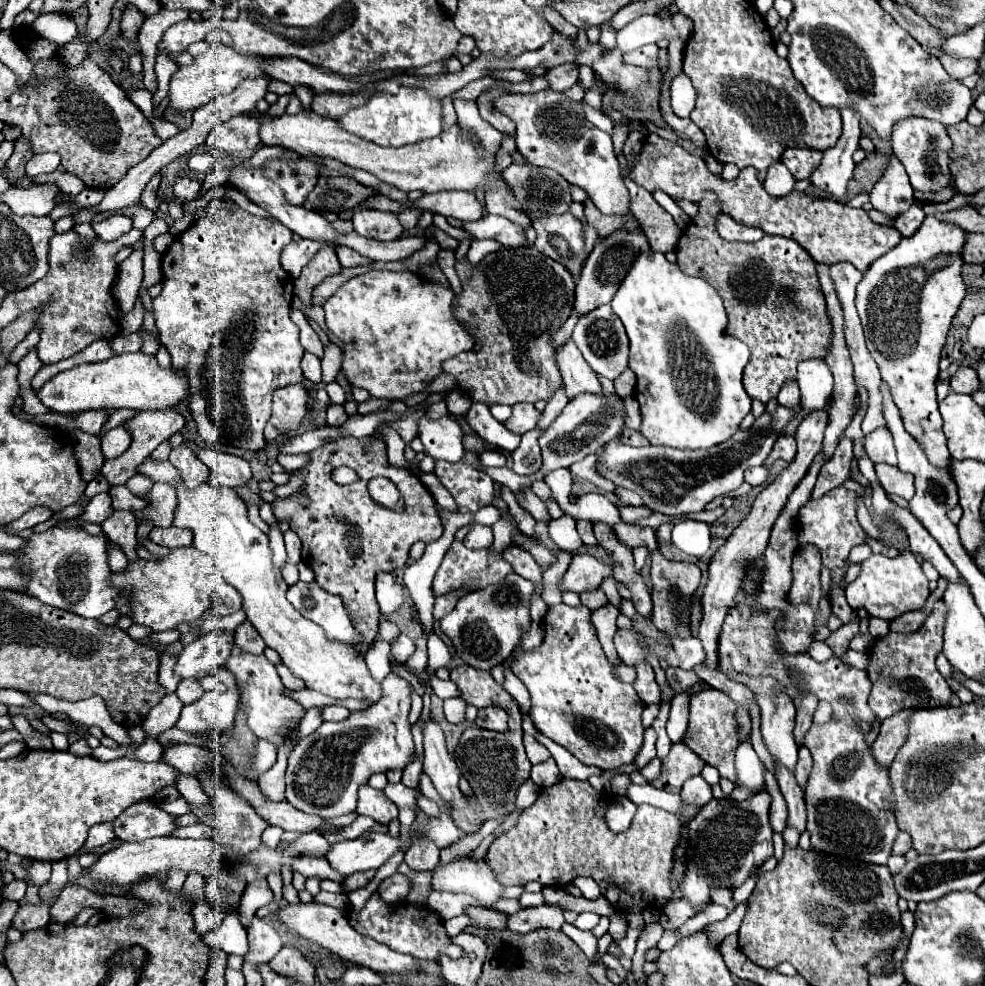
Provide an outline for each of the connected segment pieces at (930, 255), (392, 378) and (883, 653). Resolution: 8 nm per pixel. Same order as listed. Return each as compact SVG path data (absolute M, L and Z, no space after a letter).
M926 218L914 236L902 238L898 246L868 266L856 292L856 308L864 326L866 346L880 366L882 380L890 384L904 426L922 442L930 462L942 468L946 468L950 452L938 412L936 380L940 352L946 344L952 318L966 294L966 284L960 276L964 234L960 226Z
M370 270L362 276L344 282L334 296L324 302L326 326L344 342L342 372L352 386L366 388L370 396L402 400L412 392L420 392L440 370L440 362L456 356L458 352L470 350L474 346L472 338L464 328L452 318L452 296L450 288L432 284L430 280L414 272L390 272L390 270Z
M942 600L936 602L932 614L926 622L912 634L888 632L882 638L876 638L870 654L868 654L868 678L872 682L870 692L870 708L876 712L878 718L890 718L892 714L906 710L906 708L936 708L948 706L954 692L948 688L942 674L936 670L936 656L942 650L942 630L944 630L946 606Z

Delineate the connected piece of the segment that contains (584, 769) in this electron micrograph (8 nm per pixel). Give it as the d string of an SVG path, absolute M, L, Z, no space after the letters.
M536 734L536 740L540 744L544 744L550 754L554 756L560 772L564 778L574 778L574 780L588 780L592 774L600 774L602 770L600 768L594 768L594 766L586 766L582 764L580 760L576 760L570 752L566 752L562 746L558 746L556 742L552 742L550 738L546 738L544 734Z

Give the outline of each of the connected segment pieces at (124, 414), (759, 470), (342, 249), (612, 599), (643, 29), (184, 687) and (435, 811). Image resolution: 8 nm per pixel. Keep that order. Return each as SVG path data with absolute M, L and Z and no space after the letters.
M122 408L122 410L114 410L114 412L110 414L110 418L108 418L108 422L104 424L104 428L102 428L100 436L102 436L106 430L110 430L110 428L116 428L116 426L120 426L124 420L130 420L134 414L136 414L136 410L128 410L128 408Z
M754 466L754 468L744 472L744 480L750 482L752 486L760 486L768 480L768 470L764 466Z
M338 246L336 248L336 254L338 254L338 260L340 260L340 266L342 268L350 268L350 266L368 266L372 260L360 256L356 250L350 250L346 246Z
M612 576L606 578L600 588L602 588L605 593L608 602L619 608L622 598L618 593L614 578Z
M640 16L632 20L628 26L618 30L618 48L622 52L636 50L644 44L658 42L658 40L680 40L680 34L672 22L672 16Z
M182 680L178 684L176 696L182 700L182 704L192 704L194 700L198 700L204 694L202 686L198 684L198 680Z
M422 794L418 796L418 807L428 816L440 816L438 804L433 800L426 798Z

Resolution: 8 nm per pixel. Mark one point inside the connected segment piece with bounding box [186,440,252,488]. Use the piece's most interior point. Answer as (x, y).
(225, 470)

